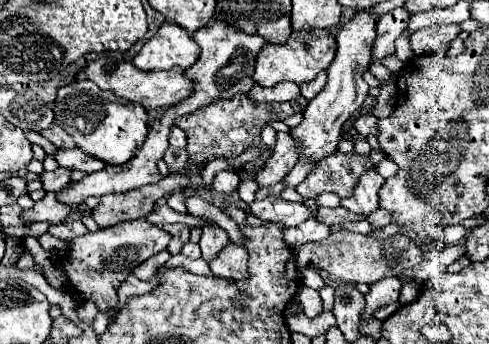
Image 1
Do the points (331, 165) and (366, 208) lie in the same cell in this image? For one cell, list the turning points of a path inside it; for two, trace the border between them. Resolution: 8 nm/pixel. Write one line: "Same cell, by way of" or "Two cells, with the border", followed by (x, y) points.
Two cells, with the border (342, 199), (350, 197), (353, 194), (354, 186), (358, 183), (360, 176), (364, 172), (366, 172), (366, 170), (369, 170), (373, 166), (369, 156)

